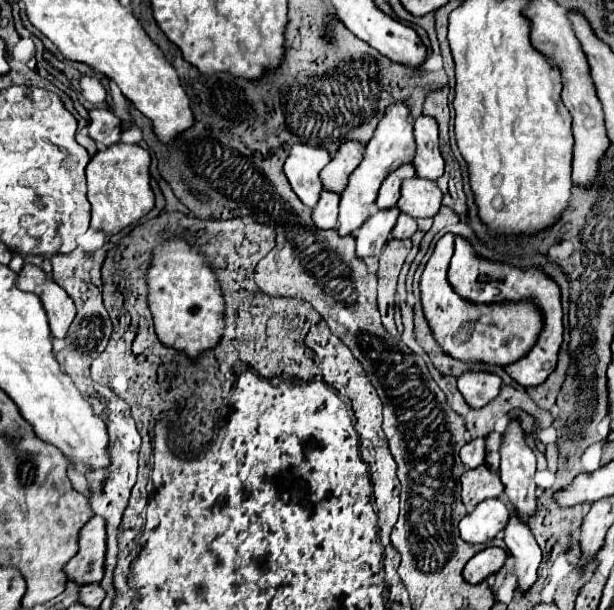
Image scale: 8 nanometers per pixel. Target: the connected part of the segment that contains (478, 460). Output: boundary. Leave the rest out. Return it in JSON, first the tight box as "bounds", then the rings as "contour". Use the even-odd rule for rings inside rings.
{"bounds":[461,439,485,469],"contour":[[[473,439],[461,449],[461,461],[467,469],[475,469],[485,461],[485,439]]]}

